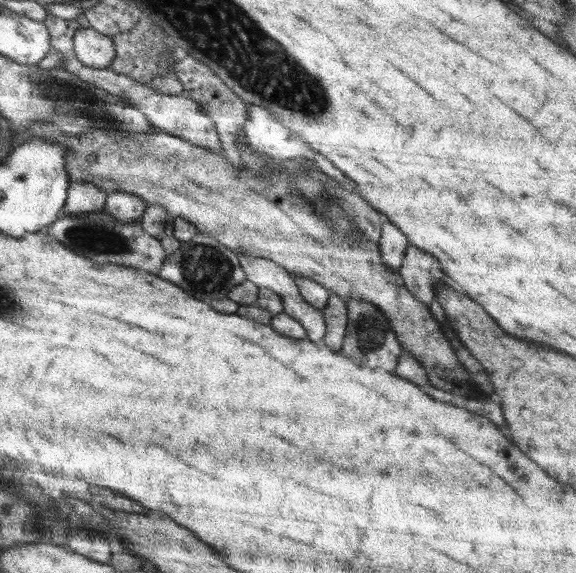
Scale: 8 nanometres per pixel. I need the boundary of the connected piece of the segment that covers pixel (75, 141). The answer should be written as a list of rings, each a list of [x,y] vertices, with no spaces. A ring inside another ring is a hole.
[[[37,121],[30,124],[24,133],[16,131],[18,143],[24,143],[26,139],[32,137],[43,137],[65,145],[67,149],[65,163],[70,175],[70,184],[91,183],[107,195],[112,192],[124,192],[141,197],[147,206],[161,205],[172,220],[176,217],[188,219],[197,228],[197,233],[207,233],[215,237],[224,247],[232,249],[237,255],[245,253],[250,257],[266,257],[270,261],[276,261],[293,276],[307,277],[328,291],[337,293],[342,299],[363,299],[366,303],[375,305],[389,319],[401,347],[410,355],[414,355],[413,358],[425,369],[431,385],[451,394],[480,399],[480,391],[474,387],[470,375],[456,359],[454,348],[431,309],[412,297],[399,272],[391,270],[382,261],[379,245],[360,234],[348,235],[348,239],[338,241],[342,237],[334,233],[332,223],[326,221],[324,217],[318,217],[314,209],[310,209],[312,205],[306,199],[302,199],[298,191],[294,191],[290,173],[286,169],[278,171],[274,169],[270,178],[258,181],[248,169],[236,173],[222,152],[194,145],[159,128],[127,136],[110,134],[106,130],[92,130],[71,136],[62,133],[62,130],[52,122]]]

